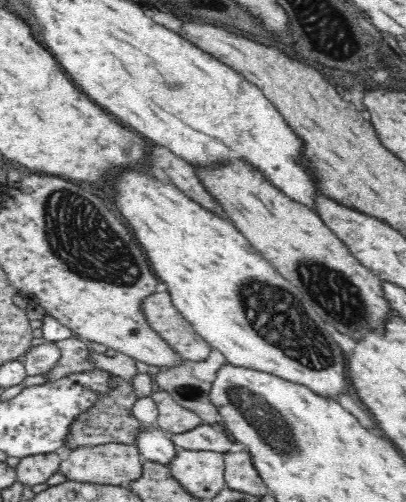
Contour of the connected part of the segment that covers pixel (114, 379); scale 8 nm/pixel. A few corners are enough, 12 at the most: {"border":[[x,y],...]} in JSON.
{"border":[[107,371],[108,390],[70,422],[62,453],[134,444],[142,425],[127,380]]}

